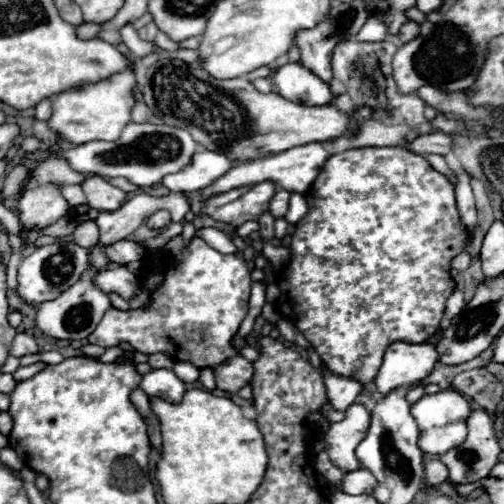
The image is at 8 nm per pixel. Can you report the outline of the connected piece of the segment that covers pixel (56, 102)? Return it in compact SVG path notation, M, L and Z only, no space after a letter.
M121 72L117 76L111 76L109 80L101 80L89 88L83 90L69 90L53 96L51 106L53 114L49 118L51 132L71 144L85 144L91 140L117 140L121 134L121 128L131 122L131 108L133 108L133 96L131 90L135 86L135 74L133 72Z

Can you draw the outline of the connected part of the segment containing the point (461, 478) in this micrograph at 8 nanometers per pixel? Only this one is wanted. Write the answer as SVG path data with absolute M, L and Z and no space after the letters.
M481 408L473 410L469 420L467 420L467 426L469 426L469 434L467 434L465 442L461 446L457 446L457 448L451 448L449 452L445 452L439 458L449 468L449 482L451 484L471 484L471 482L477 482L481 478L487 478L491 468L499 462L501 448L497 444L495 432L493 432L491 416Z

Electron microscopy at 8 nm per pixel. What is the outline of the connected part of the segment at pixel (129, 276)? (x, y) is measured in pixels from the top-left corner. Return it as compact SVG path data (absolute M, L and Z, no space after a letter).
M117 264L117 266L109 266L109 268L99 270L93 278L93 284L103 292L117 292L125 300L129 300L137 292L139 278L133 272L129 272L127 266Z

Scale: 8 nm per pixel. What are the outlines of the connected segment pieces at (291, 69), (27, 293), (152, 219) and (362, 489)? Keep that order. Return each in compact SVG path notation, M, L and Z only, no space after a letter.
M283 64L271 76L277 92L297 104L305 106L327 106L335 102L335 94L327 82L309 72L303 64Z
M65 238L55 240L53 244L45 244L37 250L33 250L33 254L29 254L27 258L23 258L21 266L19 266L19 288L17 294L31 304L41 304L45 300L53 300L57 298L61 292L65 292L71 284L75 284L83 272L91 270L91 258L87 248L69 242Z
M159 210L153 216L149 216L147 226L153 228L153 230L159 230L159 228L165 228L169 222L171 222L171 214L167 210Z
M359 468L359 470L343 474L341 492L345 492L345 494L371 494L373 484L377 484L373 480L373 474L365 468Z

